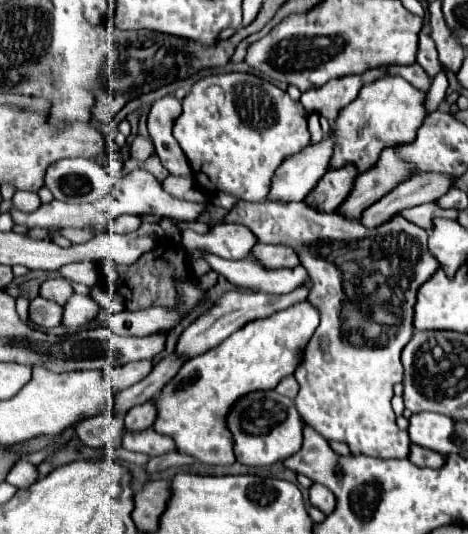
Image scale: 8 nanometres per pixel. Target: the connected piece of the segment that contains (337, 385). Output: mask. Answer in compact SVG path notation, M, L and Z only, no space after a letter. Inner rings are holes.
M238 200L236 204L234 204L234 208L224 216L224 220L222 222L236 222L236 224L244 224L244 226L248 226L254 234L256 234L256 238L258 238L258 242L262 242L262 244L288 244L288 246L292 246L292 248L296 248L296 252L298 252L298 256L300 256L300 260L302 260L302 266L308 270L308 276L314 280L314 288L312 288L312 296L308 296L308 300L312 302L312 304L316 304L318 306L318 310L320 310L320 326L316 328L316 332L314 332L314 336L312 336L312 340L308 342L308 346L306 346L306 350L304 350L304 358L302 358L302 362L300 362L300 366L296 368L296 372L294 372L294 376L296 376L296 380L298 380L298 384L300 384L300 392L298 392L298 396L296 396L296 408L298 408L298 412L302 414L302 418L304 418L304 422L308 424L308 426L312 426L318 434L322 434L328 442L330 440L336 440L336 442L344 442L344 444L348 444L348 448L350 448L350 452L352 454L366 454L366 456L374 456L374 458L406 458L408 456L408 448L410 448L410 438L408 438L408 432L404 432L404 430L400 430L398 426L396 426L396 416L394 416L394 412L392 412L392 406L390 406L390 400L392 400L392 396L394 396L394 392L392 392L392 386L396 384L396 382L402 382L402 362L400 362L400 352L402 352L402 348L408 344L408 340L412 338L412 318L414 318L414 304L416 304L416 292L418 292L418 288L420 288L420 284L422 282L426 282L434 272L436 272L436 268L438 268L438 260L432 256L432 252L428 252L428 232L424 230L424 228L420 228L420 226L416 226L416 224L412 224L412 222L408 222L408 220L404 220L404 216L400 216L400 214L396 214L394 218L390 218L388 222L384 222L382 226L376 226L376 228L364 228L362 226L362 222L360 222L360 218L346 218L346 216L342 216L340 212L320 212L320 210L316 210L314 206L308 206L306 202L282 202L282 200L264 200L264 202L256 202L256 204L252 204L252 202L244 202L244 200ZM332 246L334 246L334 254L338 252L340 254L340 262L336 260L336 258L332 258ZM364 250L364 266L362 266L362 272L364 272L364 290L362 290L362 276L354 276L354 274L348 274L348 302L346 302L346 268L342 266L344 262L350 262L346 256L348 254L358 254L358 252L362 252Z

